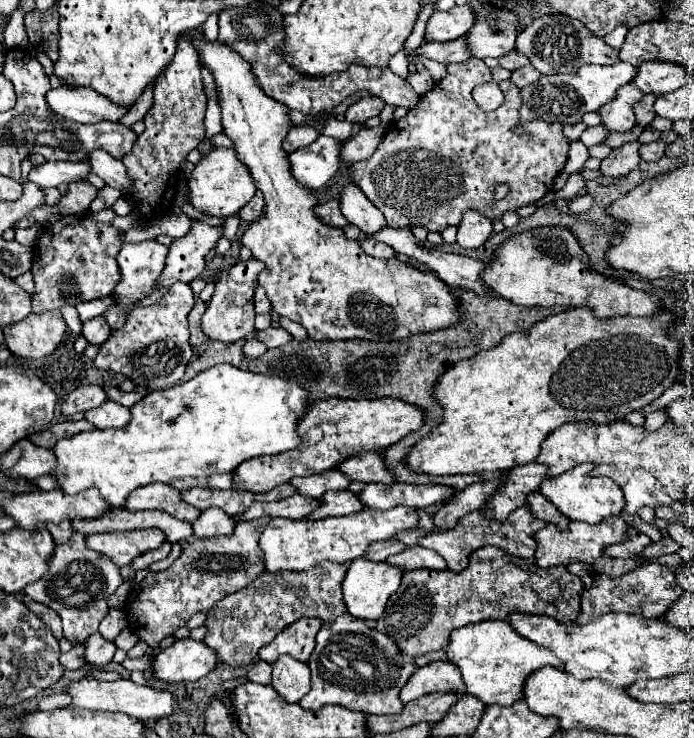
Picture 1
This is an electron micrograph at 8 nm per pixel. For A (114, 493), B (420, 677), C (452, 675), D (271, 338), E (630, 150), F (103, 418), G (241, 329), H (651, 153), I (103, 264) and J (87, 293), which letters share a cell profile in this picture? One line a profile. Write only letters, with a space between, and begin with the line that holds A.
A
B C
D
E
F
G
H
I J

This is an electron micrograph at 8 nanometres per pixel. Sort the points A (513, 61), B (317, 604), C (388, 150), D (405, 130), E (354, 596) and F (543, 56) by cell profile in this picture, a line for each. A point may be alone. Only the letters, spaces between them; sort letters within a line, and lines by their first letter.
A
B
C D
E
F

